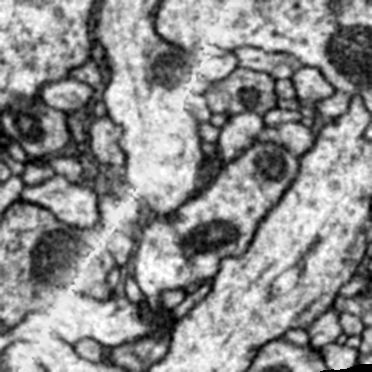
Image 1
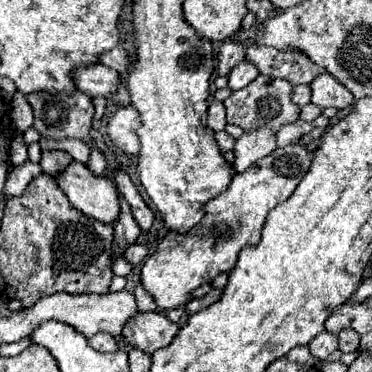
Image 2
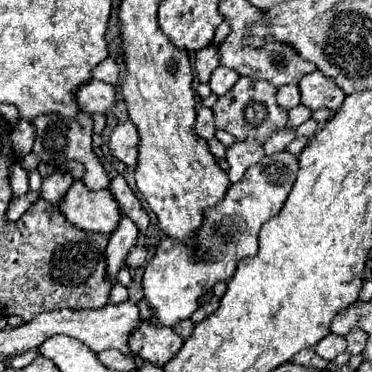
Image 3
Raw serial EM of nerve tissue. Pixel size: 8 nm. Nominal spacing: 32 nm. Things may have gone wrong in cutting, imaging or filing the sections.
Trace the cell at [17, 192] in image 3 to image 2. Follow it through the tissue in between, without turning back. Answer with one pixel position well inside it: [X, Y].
[18, 150]

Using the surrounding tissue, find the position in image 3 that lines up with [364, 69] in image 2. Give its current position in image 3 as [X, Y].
[354, 63]

